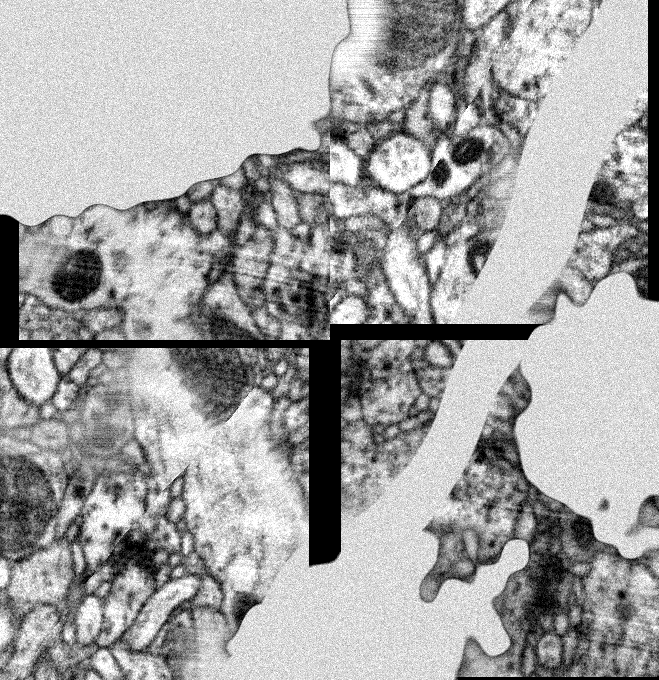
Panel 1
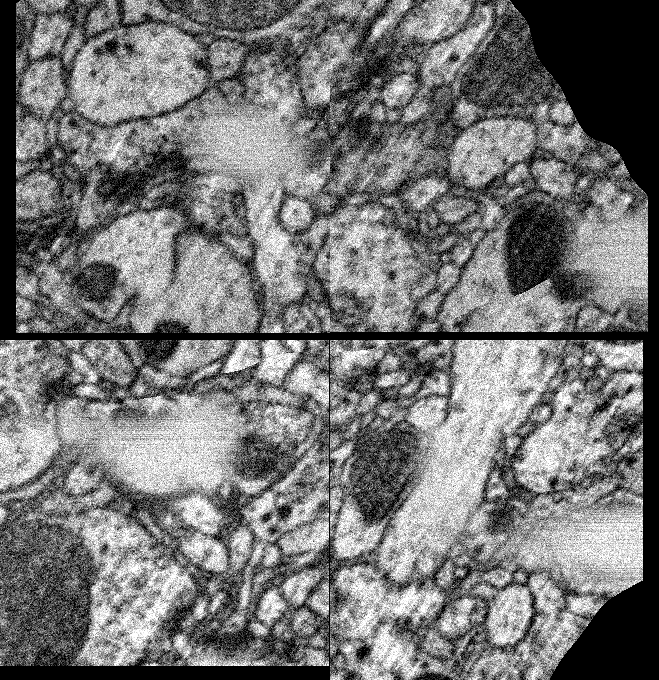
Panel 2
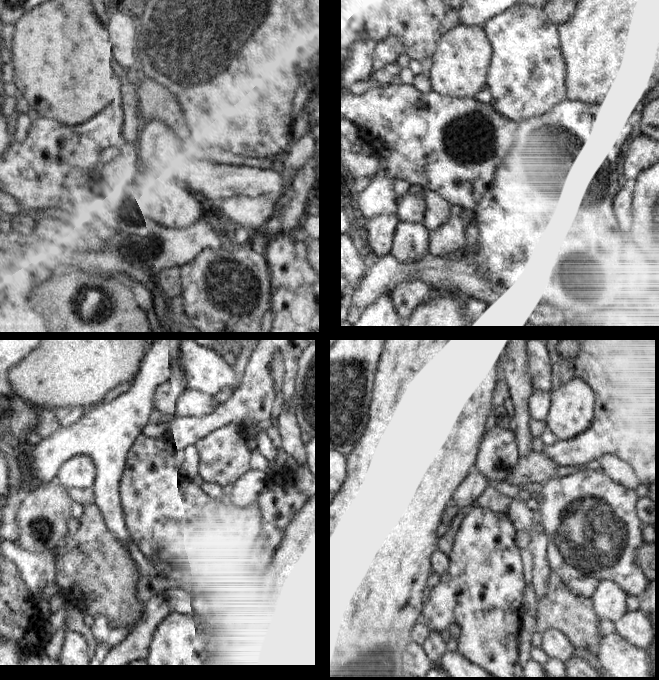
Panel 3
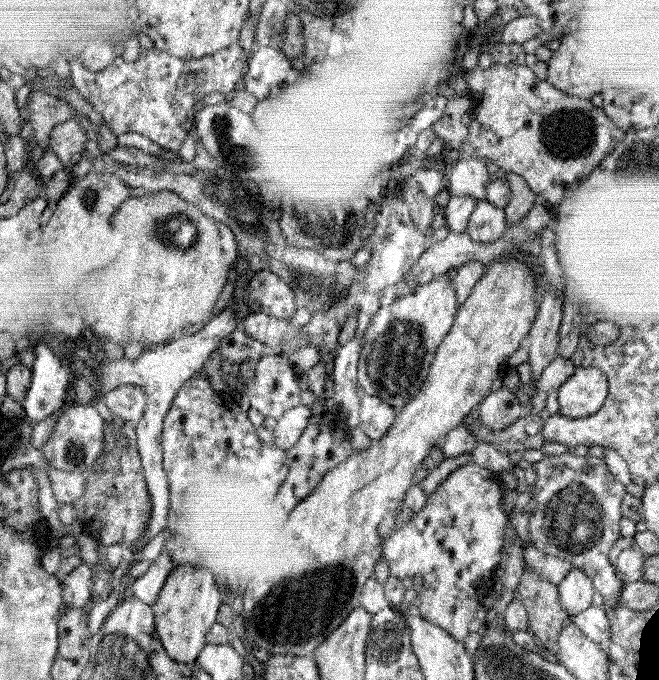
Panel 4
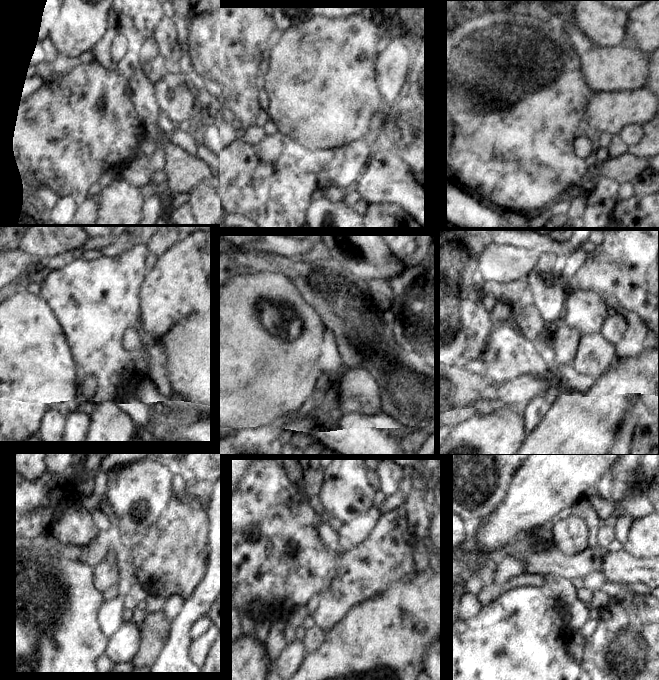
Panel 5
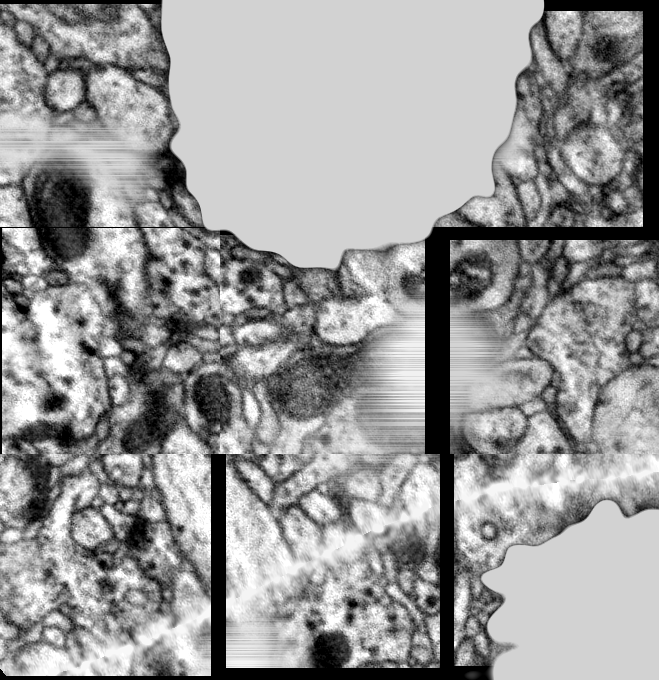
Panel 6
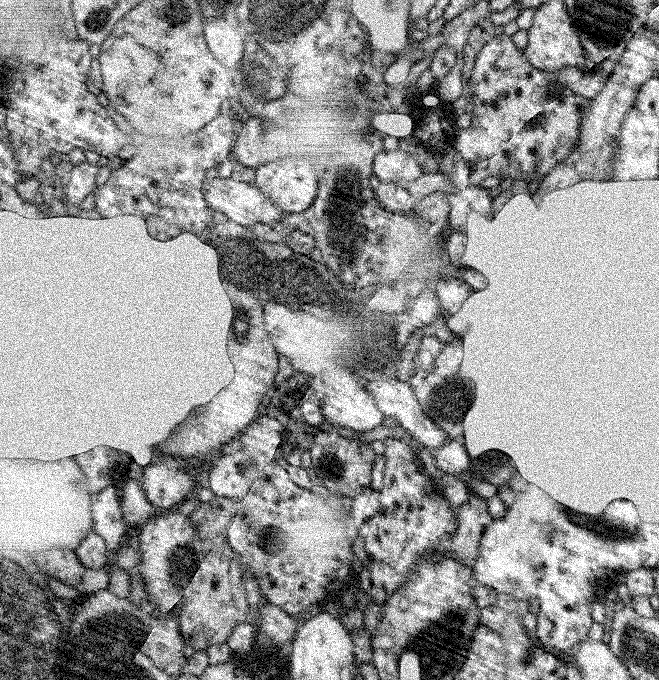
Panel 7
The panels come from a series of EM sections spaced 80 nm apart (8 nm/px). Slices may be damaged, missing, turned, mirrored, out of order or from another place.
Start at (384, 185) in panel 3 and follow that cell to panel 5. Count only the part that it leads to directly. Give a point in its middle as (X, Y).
(585, 310)

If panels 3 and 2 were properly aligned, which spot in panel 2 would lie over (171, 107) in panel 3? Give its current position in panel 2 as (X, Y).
(78, 511)

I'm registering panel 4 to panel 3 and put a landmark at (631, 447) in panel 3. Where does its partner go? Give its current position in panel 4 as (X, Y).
(630, 441)

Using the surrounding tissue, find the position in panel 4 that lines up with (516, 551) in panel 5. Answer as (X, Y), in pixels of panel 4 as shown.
(453, 435)

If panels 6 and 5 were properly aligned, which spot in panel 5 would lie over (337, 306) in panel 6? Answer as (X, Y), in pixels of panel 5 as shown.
(341, 403)

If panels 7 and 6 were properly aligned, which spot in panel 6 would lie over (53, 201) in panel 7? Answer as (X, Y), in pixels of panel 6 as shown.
(652, 257)

